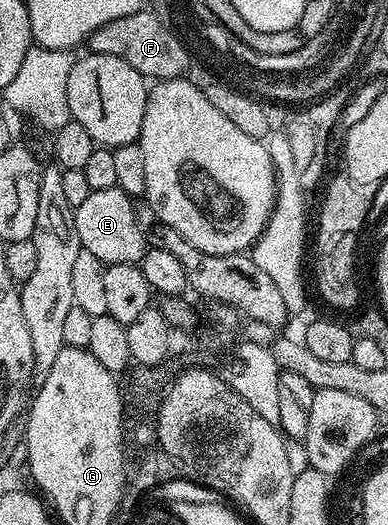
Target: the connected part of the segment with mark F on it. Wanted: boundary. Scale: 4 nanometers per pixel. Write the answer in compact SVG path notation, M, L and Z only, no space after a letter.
M139 16L126 18L124 22L103 23L88 39L87 49L99 55L115 55L123 63L131 63L147 79L167 81L171 77L180 77L191 61L191 55L183 51L181 43L175 41L161 25L151 17Z

